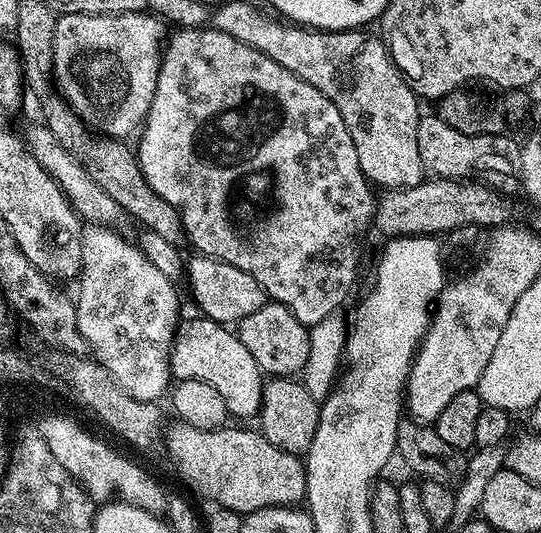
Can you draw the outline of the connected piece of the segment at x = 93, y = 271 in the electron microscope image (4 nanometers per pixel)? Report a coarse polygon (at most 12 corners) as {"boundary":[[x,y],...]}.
{"boundary":[[84,227],[75,317],[133,398],[172,383],[172,277]]}

